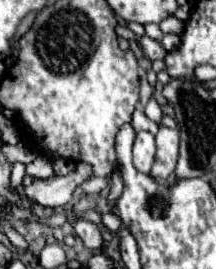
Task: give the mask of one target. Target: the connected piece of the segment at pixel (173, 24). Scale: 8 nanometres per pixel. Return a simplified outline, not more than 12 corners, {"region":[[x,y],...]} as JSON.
{"region":[[170,16],[160,22],[164,34],[180,32],[184,22]]}

